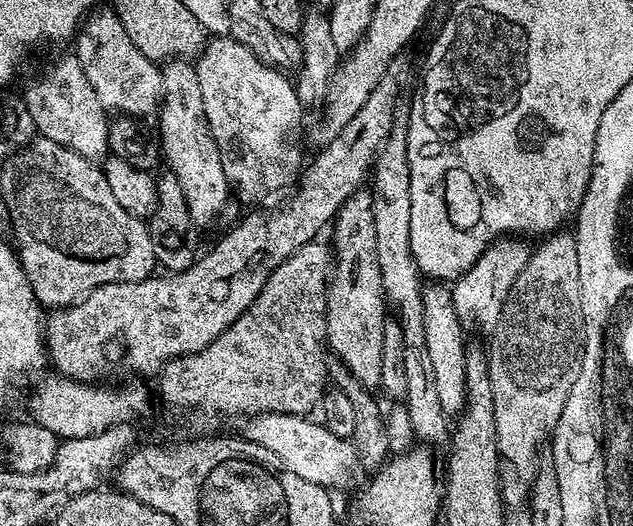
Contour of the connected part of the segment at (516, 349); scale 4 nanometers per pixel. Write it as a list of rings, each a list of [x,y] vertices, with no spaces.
[[[558,230],[542,239],[538,248],[534,247],[529,253],[527,266],[515,278],[515,286],[511,286],[508,298],[501,307],[501,313],[497,323],[492,325],[493,341],[487,344],[487,355],[489,358],[489,373],[491,374],[491,396],[495,398],[495,438],[497,439],[497,449],[502,461],[517,476],[532,477],[537,470],[539,453],[546,447],[547,441],[552,437],[557,429],[559,418],[563,414],[563,406],[567,406],[567,398],[571,394],[571,386],[575,386],[575,378],[579,378],[581,367],[583,366],[583,354],[587,350],[585,338],[585,319],[581,309],[581,291],[579,290],[579,254],[577,253],[577,238],[572,231]]]

